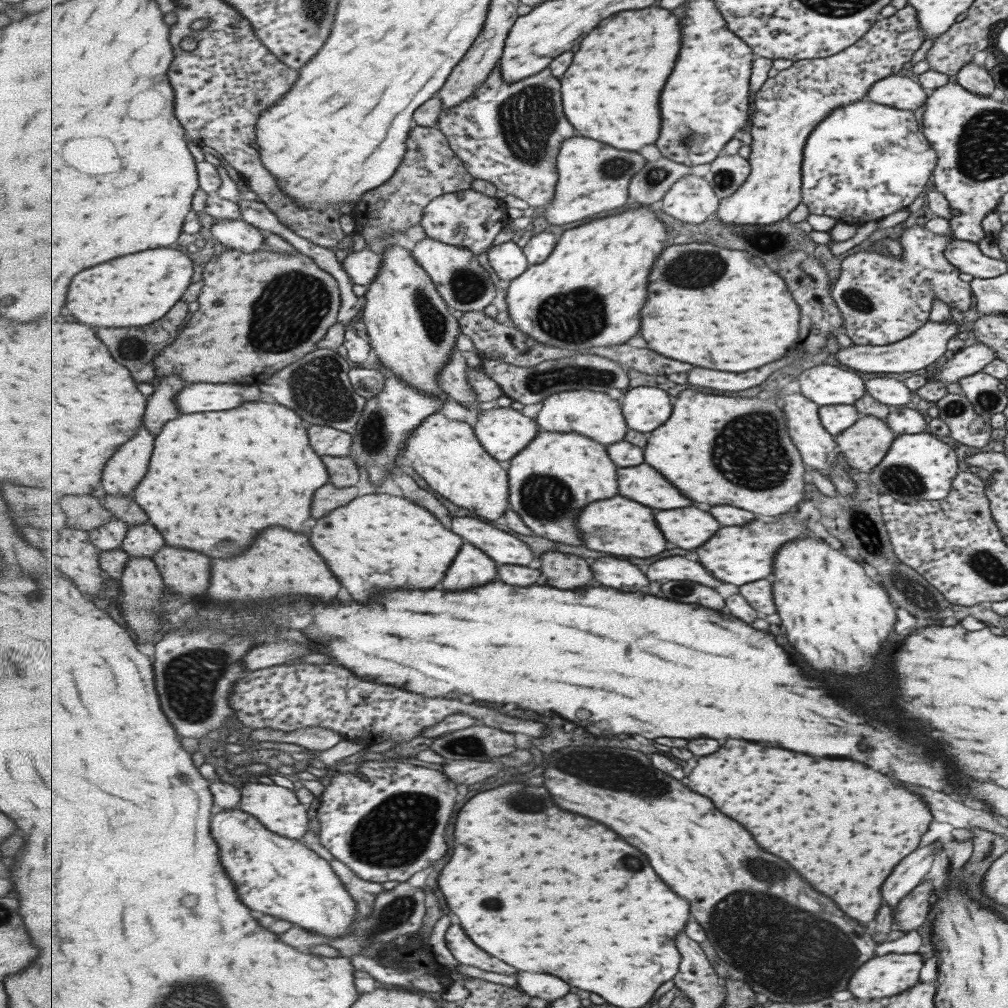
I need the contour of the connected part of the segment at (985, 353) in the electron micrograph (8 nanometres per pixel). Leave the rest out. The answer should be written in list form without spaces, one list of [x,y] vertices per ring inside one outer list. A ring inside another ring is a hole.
[[[973,344],[953,353],[941,366],[932,366],[928,373],[929,380],[941,381],[943,384],[958,382],[964,376],[981,371],[985,364],[995,359],[993,350],[985,344]]]

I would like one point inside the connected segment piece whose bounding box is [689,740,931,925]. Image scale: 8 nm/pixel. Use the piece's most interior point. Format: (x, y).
(842, 826)

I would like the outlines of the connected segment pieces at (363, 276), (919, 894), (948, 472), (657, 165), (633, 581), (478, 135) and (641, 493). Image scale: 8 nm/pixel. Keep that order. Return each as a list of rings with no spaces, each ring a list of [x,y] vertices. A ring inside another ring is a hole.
[[[369,248],[357,252],[353,250],[350,254],[346,255],[343,260],[343,268],[354,284],[361,284],[367,286],[374,280],[377,280],[379,276],[379,270],[381,270],[381,262],[383,262],[383,255],[373,252]]]
[[[931,880],[919,883],[912,888],[892,909],[899,932],[915,931],[923,922],[934,898]]]
[[[921,432],[896,436],[881,458],[881,462],[867,472],[880,494],[890,494],[897,502],[936,501],[945,498],[951,488],[951,480],[957,474],[957,457],[953,448],[935,435]]]
[[[667,157],[655,161],[649,161],[641,172],[633,177],[629,186],[629,194],[641,205],[651,205],[662,201],[669,188],[679,178],[693,174],[693,168]]]
[[[601,558],[593,566],[597,566],[597,580],[601,584],[617,588],[621,592],[639,592],[651,584],[647,574],[627,560]]]
[[[497,62],[486,84],[465,103],[455,109],[444,110],[437,127],[447,136],[451,148],[463,160],[474,179],[488,180],[499,190],[529,202],[531,207],[546,208],[557,192],[560,177],[558,157],[563,142],[577,134],[577,130],[563,112],[561,80],[553,76],[550,69],[546,69],[525,81],[508,84],[504,82],[500,68],[501,62]]]
[[[647,463],[619,468],[618,472],[621,494],[637,502],[645,502],[645,506],[653,506],[659,510],[673,510],[693,504],[693,500],[683,496],[681,490],[673,486],[660,470]]]

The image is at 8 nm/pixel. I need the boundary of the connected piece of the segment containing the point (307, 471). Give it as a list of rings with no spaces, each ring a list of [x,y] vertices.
[[[249,402],[237,410],[229,410],[229,412],[199,412],[199,414],[183,414],[181,420],[173,420],[169,422],[163,432],[157,436],[157,448],[149,466],[149,474],[145,476],[145,480],[139,484],[139,488],[135,490],[135,498],[141,504],[141,508],[147,512],[151,518],[151,524],[157,526],[167,544],[175,546],[175,548],[187,548],[187,550],[197,550],[201,554],[207,554],[211,558],[233,558],[243,554],[249,546],[253,546],[255,538],[267,530],[269,526],[283,526],[289,528],[293,532],[305,532],[307,530],[307,522],[313,516],[313,496],[315,492],[329,484],[329,472],[327,466],[323,464],[321,456],[315,454],[315,450],[309,444],[308,425],[303,424],[303,418],[297,416],[295,410],[289,410],[287,406],[281,404],[267,404],[267,402]]]

